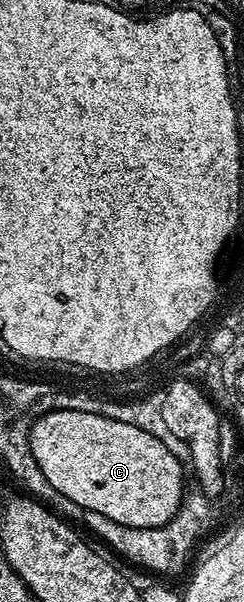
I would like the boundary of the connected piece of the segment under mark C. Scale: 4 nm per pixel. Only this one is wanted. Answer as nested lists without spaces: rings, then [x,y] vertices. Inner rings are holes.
[[[82,410],[45,411],[43,415],[33,422],[32,429],[30,427],[27,429],[26,435],[30,450],[42,470],[46,482],[50,482],[50,486],[54,486],[54,490],[58,490],[58,494],[66,494],[66,498],[70,498],[70,502],[74,502],[94,514],[102,514],[106,518],[110,518],[110,522],[118,522],[122,526],[130,526],[131,528],[157,528],[166,522],[170,522],[180,513],[181,507],[186,500],[184,468],[180,465],[183,463],[181,457],[175,456],[161,440],[154,438],[154,434],[150,434],[138,426],[130,426],[130,422],[118,422],[114,418],[106,418],[102,414],[86,414]]]

